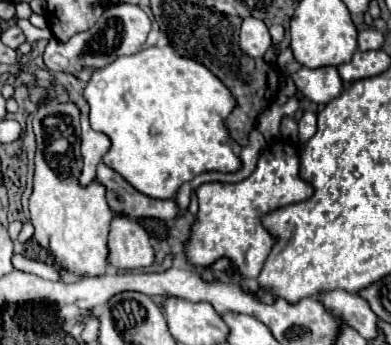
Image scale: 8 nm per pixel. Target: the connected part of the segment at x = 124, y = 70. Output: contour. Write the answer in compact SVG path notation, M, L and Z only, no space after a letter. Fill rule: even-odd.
M171 46L143 48L133 56L119 56L105 68L93 70L85 86L85 100L89 104L91 128L103 132L111 140L103 164L119 172L135 190L149 198L167 200L175 196L181 184L191 182L201 172L237 172L241 160L229 146L229 134L223 120L235 108L231 92L211 74L203 64L175 54Z

